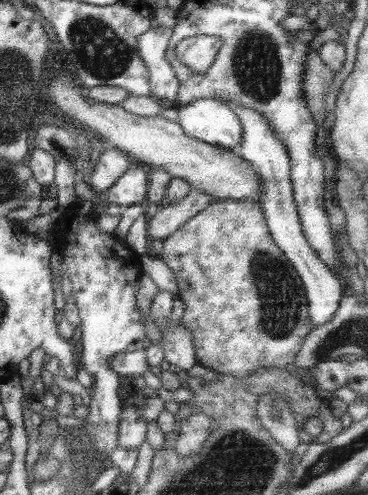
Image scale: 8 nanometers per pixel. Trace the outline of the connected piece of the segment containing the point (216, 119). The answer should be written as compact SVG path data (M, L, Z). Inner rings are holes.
M204 98L177 108L177 123L189 137L237 153L241 124L227 105Z

